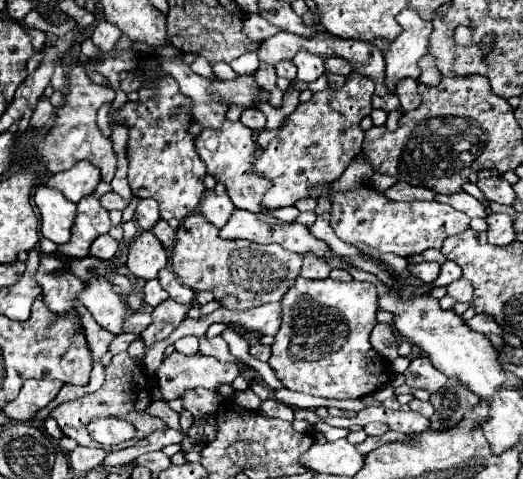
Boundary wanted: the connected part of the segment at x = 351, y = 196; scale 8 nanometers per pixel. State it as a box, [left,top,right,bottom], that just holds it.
[309,183,470,257]

